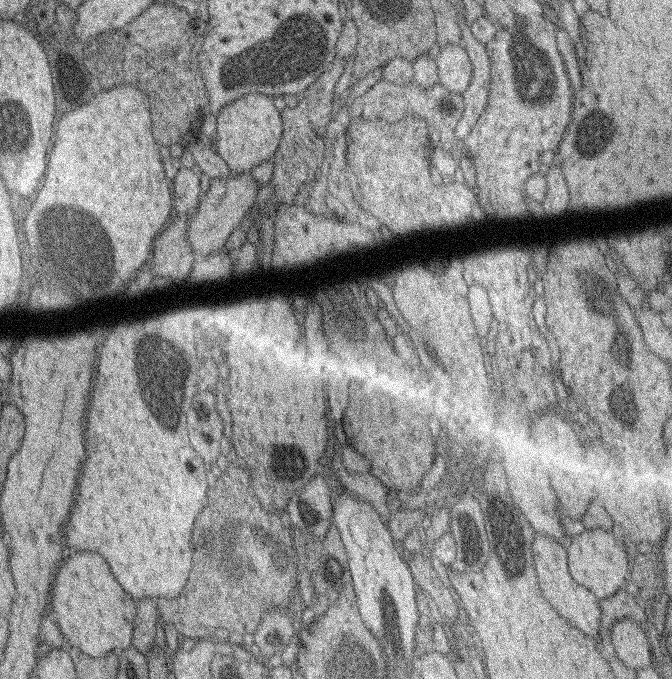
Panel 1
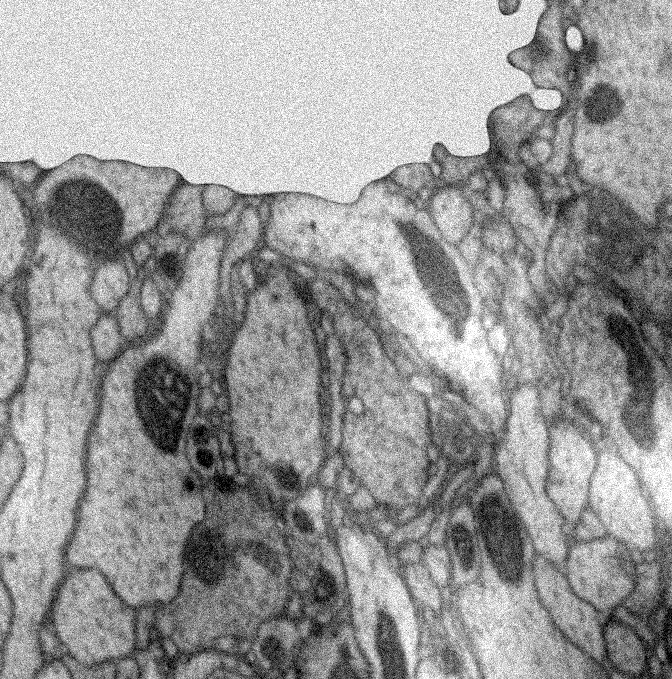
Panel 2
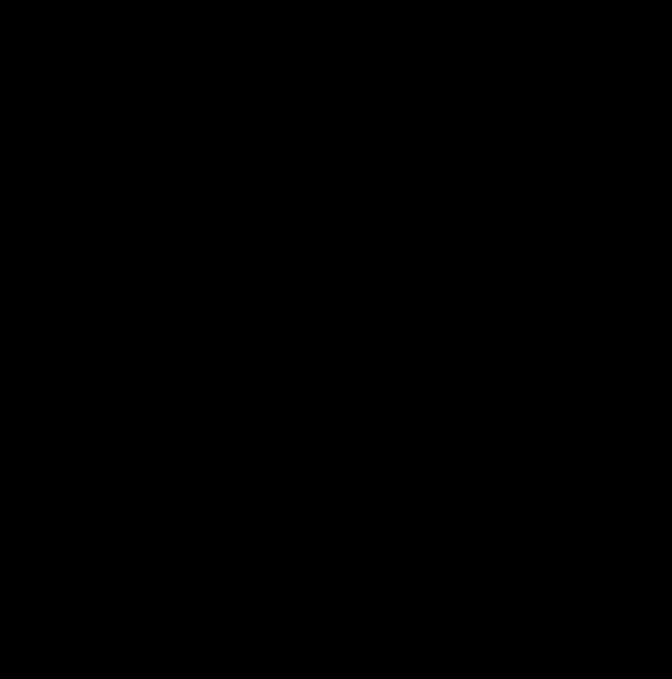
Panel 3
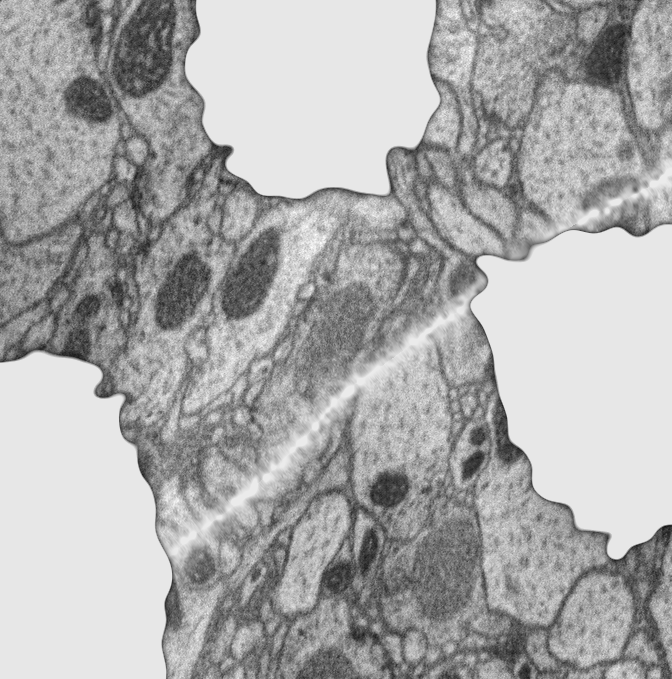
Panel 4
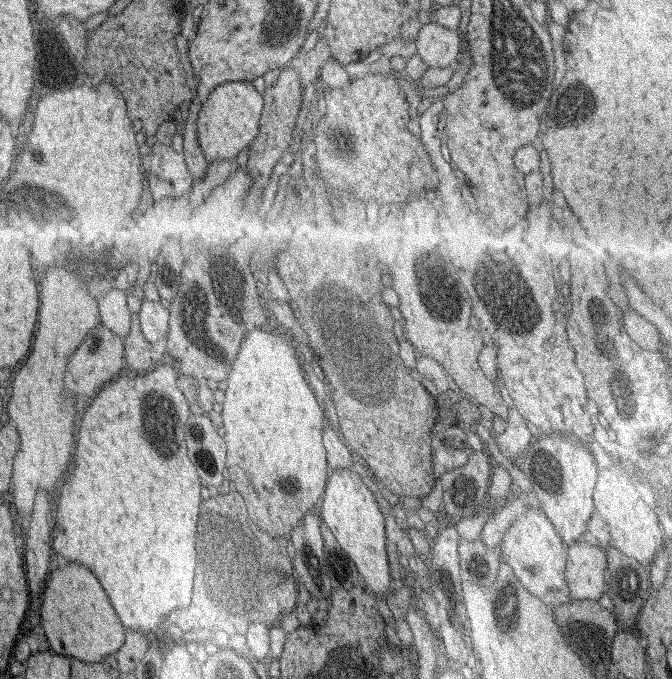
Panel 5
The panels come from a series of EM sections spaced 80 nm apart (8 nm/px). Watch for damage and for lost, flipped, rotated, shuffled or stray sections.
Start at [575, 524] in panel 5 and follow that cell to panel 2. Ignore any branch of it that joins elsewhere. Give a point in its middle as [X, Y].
[572, 460]

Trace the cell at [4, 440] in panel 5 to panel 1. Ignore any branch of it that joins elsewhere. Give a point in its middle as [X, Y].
[10, 434]

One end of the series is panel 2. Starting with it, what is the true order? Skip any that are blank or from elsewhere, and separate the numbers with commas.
2, 1, 4, 5

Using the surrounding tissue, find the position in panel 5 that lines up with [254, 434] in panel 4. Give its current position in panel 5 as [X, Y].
[438, 438]

